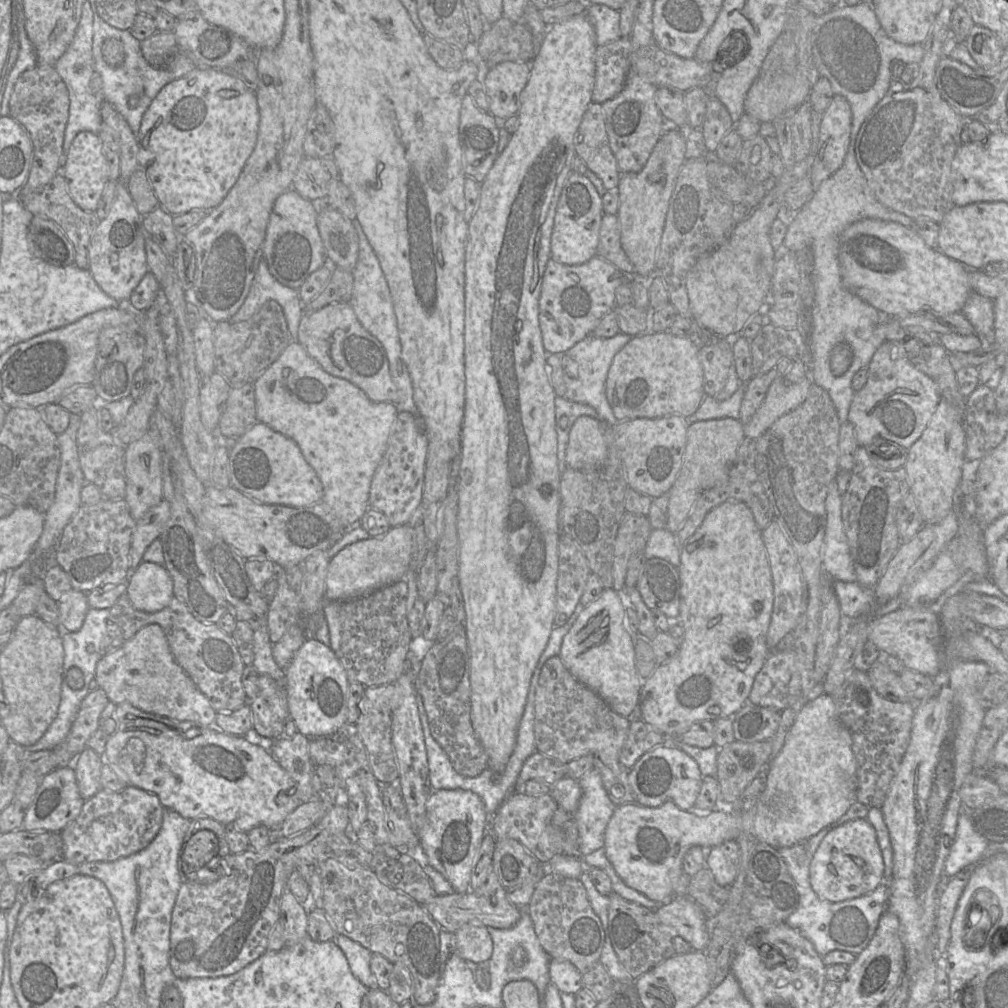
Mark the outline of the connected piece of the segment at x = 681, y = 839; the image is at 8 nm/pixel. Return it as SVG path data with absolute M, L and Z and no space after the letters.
M824 693L808 701L798 714L780 752L768 762L764 789L748 811L734 811L729 808L701 811L694 807L684 811L671 801L657 808L637 803L623 804L616 807L605 829L603 847L606 858L628 887L660 905L667 903L674 897L674 880L682 871L683 857L691 847L712 848L727 840L737 839L743 832L752 834L756 841L774 848L804 842L837 821L857 801L856 769L851 734L837 715L833 697Z

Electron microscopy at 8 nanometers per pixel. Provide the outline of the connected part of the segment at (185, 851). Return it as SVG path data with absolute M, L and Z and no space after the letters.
M210 817L191 819L181 853L181 871L189 874L206 865L218 851L228 845L224 831L228 827Z

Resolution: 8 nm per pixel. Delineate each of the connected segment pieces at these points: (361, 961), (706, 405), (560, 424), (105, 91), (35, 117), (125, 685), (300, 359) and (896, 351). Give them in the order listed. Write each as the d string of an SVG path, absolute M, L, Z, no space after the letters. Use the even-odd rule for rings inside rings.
M337 934L334 942L343 951L354 977L368 989L377 989L377 980L370 970L372 952L342 934Z
M745 385L727 400L719 401L714 396L705 396L699 408L690 417L689 423L701 420L733 418L740 420L740 408L745 394Z
M565 396L555 397L556 431L558 435L558 467L562 473L566 467L566 448L569 442L570 430L575 420L582 415L601 419L596 410L585 403L575 402Z
M93 11L92 52L95 71L99 73L102 79L101 97L111 103L124 117L136 136L140 131L142 117L153 99L165 85L174 80L174 76L165 68L154 67L146 61L141 51L140 42L130 30L121 30L109 25L99 16L97 11ZM109 38L119 39L124 46L125 59L118 67L109 66L102 55L103 43ZM134 93L139 94L141 100L137 107L131 108L128 105L128 99Z
M37 63L34 68L24 71L19 76L10 100L10 116L29 135L33 154L27 180L16 193L18 198L47 184L60 173L60 157L63 152L69 105L68 89L54 65Z
M156 623L141 628L130 640L104 654L96 665L95 680L110 702L132 706L178 721L214 727L217 712L175 660L162 627Z
M291 341L280 356L253 383L257 422L292 439L305 460L315 470L323 487L322 501L349 529L359 522L369 507L370 484L387 447L399 413L392 403L373 402L351 382L332 376L311 358L298 341Z
M906 335L902 341L884 341L874 353L867 367L867 381L864 387L854 393L848 421L854 428L859 447L871 445L875 438L884 438L908 450L922 435L941 399L936 383L929 376L917 370L907 358L903 344L909 339Z

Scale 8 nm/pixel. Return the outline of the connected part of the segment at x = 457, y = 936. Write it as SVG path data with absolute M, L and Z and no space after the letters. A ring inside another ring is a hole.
M463 924L453 933L453 946L461 959L475 963L489 961L493 952L493 941L484 925Z

